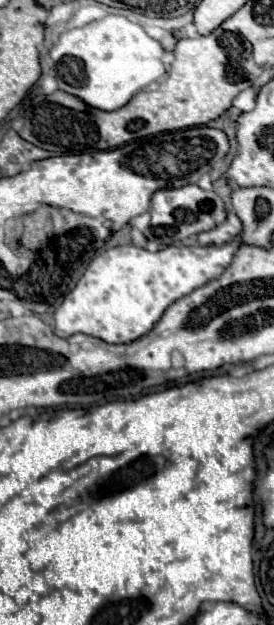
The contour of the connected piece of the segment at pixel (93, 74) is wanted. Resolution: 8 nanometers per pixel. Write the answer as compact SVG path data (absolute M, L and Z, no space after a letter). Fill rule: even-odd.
M106 16L60 34L50 56L56 62L60 90L78 96L88 106L104 112L126 106L134 94L166 72L162 64L162 46L152 40L140 24L134 24L124 16Z

